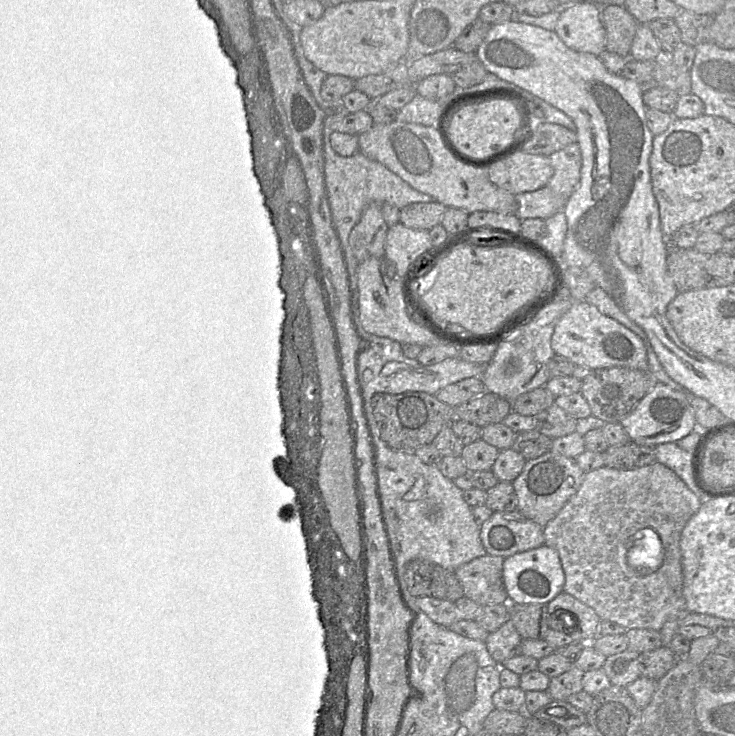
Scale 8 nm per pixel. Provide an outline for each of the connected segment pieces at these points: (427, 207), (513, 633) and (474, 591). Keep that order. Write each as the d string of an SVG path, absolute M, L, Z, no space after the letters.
M436 201L409 204L400 210L399 222L409 228L429 231L440 224L447 208Z
M509 619L498 630L488 635L484 641L489 654L498 663L521 655L522 637Z
M486 554L456 568L464 596L479 605L508 604L502 576L505 558Z

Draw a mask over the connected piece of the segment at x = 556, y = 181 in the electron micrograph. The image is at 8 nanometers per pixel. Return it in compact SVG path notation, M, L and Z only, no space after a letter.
M572 143L549 156L554 173L547 187L569 199L581 178L582 154L577 143Z

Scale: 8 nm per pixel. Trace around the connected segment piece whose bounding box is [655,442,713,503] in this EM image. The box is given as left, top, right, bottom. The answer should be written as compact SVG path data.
M675 442L655 446L656 461L671 469L699 498L701 503L713 499L703 493L692 477L692 458L690 452L680 448Z

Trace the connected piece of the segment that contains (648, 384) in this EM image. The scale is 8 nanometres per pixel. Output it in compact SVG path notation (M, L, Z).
M625 367L595 369L582 380L580 393L587 401L592 416L605 423L620 423L651 390L654 383L647 371Z

